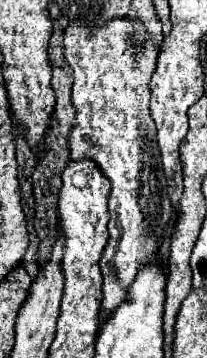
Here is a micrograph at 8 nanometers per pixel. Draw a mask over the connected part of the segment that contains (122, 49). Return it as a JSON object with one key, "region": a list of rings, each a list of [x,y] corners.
{"region":[[[114,18],[104,26],[66,26],[64,28],[64,56],[66,62],[74,70],[74,86],[72,86],[72,104],[76,110],[76,124],[68,132],[68,142],[72,150],[72,158],[92,158],[106,178],[112,182],[110,194],[110,240],[102,252],[100,268],[104,276],[104,304],[100,318],[102,322],[108,314],[124,302],[128,286],[134,282],[136,272],[140,270],[140,260],[148,254],[154,254],[162,244],[164,228],[172,214],[172,204],[168,198],[168,184],[160,162],[160,150],[156,142],[156,126],[150,116],[150,92],[148,82],[150,74],[156,68],[158,46],[150,42],[148,32],[142,22],[132,22],[132,18]]]}

